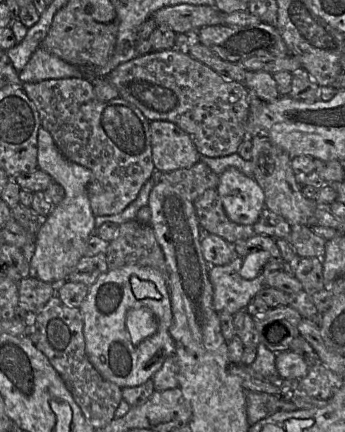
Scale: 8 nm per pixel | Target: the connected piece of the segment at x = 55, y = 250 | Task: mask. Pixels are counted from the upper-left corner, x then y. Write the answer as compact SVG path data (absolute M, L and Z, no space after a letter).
M40 127L38 131L37 148L38 169L50 175L53 181L64 189L63 200L42 219L42 224L35 235L34 254L29 261L30 277L52 284L67 278L84 256L88 240L94 234L95 216L87 194L92 172L66 159L57 148L51 134L43 127Z

